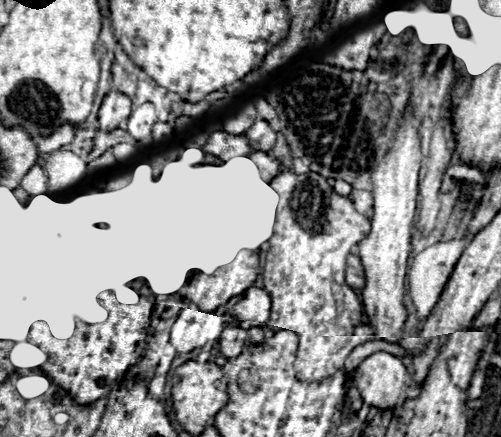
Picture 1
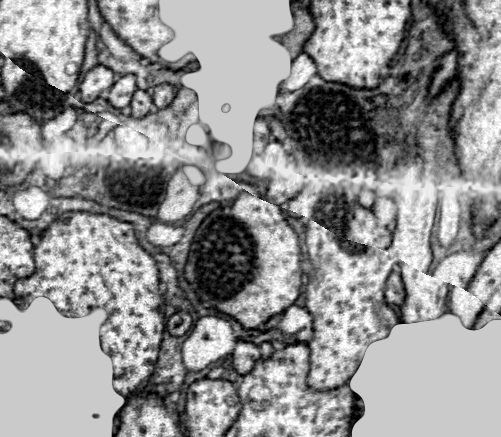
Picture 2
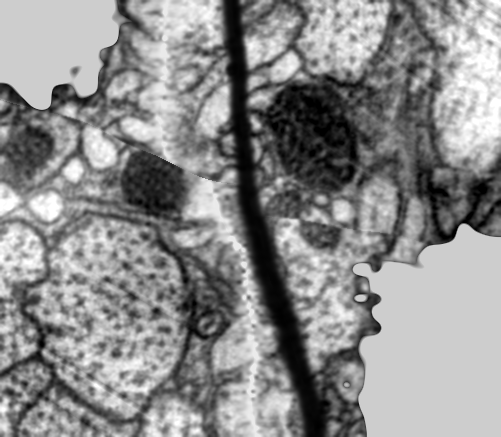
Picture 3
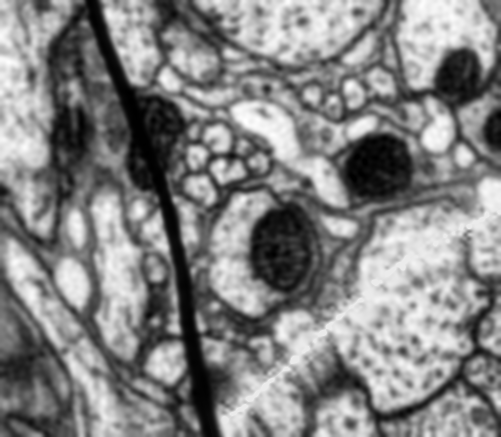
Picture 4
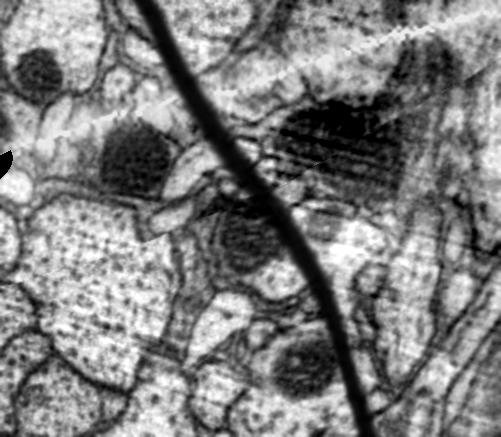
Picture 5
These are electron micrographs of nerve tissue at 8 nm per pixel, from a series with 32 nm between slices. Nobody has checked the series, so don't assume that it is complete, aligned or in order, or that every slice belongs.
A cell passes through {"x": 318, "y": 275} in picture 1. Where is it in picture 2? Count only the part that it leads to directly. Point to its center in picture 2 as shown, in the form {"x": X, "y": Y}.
{"x": 353, "y": 251}

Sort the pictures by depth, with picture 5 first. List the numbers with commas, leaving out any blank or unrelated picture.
5, 4, 3, 2, 1

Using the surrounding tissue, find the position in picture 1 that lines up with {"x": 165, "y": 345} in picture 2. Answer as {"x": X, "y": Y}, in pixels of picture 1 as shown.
{"x": 152, "y": 327}

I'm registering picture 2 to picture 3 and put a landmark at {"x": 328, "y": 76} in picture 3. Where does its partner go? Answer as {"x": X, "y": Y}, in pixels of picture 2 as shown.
{"x": 341, "y": 82}

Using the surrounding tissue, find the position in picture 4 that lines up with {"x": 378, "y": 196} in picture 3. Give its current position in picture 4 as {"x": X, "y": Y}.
{"x": 106, "y": 196}

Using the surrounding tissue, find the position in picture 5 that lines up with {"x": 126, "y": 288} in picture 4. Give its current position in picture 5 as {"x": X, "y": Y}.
{"x": 402, "y": 299}

